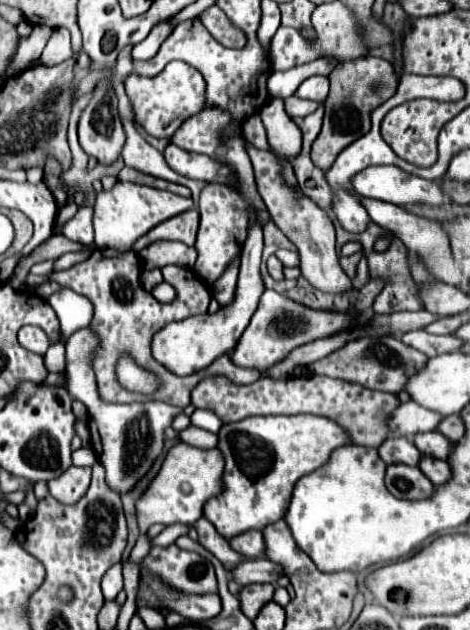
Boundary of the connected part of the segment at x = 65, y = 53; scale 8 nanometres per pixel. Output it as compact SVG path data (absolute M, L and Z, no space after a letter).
M53 28L53 34L51 38L47 40L47 46L41 54L41 62L45 66L55 66L55 64L61 64L63 60L71 58L71 42L69 42L69 30L63 30L61 28Z

